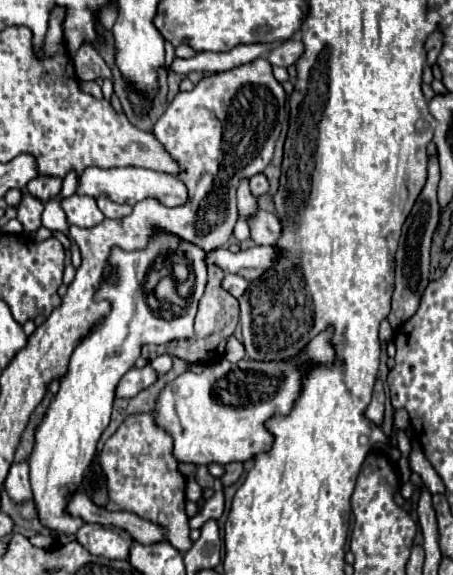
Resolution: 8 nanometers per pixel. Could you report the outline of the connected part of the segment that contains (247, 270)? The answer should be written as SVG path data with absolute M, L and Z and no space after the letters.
M249 247L239 253L227 249L217 249L207 253L207 263L219 265L225 273L237 273L247 281L259 279L271 265L275 257L275 247Z

